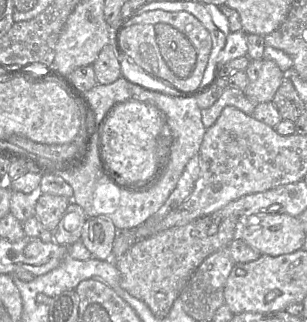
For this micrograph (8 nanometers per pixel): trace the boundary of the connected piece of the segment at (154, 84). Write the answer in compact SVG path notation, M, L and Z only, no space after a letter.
M121 48L117 49L117 57L121 65L121 76L145 89L157 91L175 97L185 97L182 90L176 89L169 82L147 73L129 57Z

